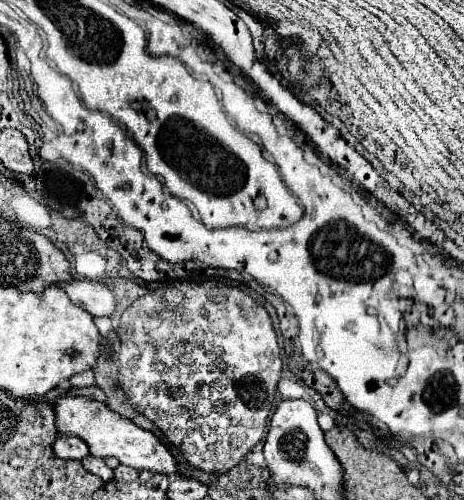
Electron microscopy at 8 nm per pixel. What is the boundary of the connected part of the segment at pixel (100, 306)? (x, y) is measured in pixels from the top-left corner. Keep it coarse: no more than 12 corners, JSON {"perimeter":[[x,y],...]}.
{"perimeter":[[72,280],[64,286],[92,316],[112,316],[116,294],[108,284]]}

